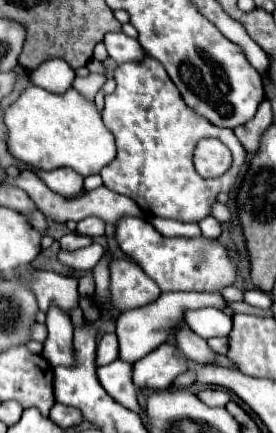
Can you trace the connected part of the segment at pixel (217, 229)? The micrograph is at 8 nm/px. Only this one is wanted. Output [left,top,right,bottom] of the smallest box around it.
[199,216,221,238]

